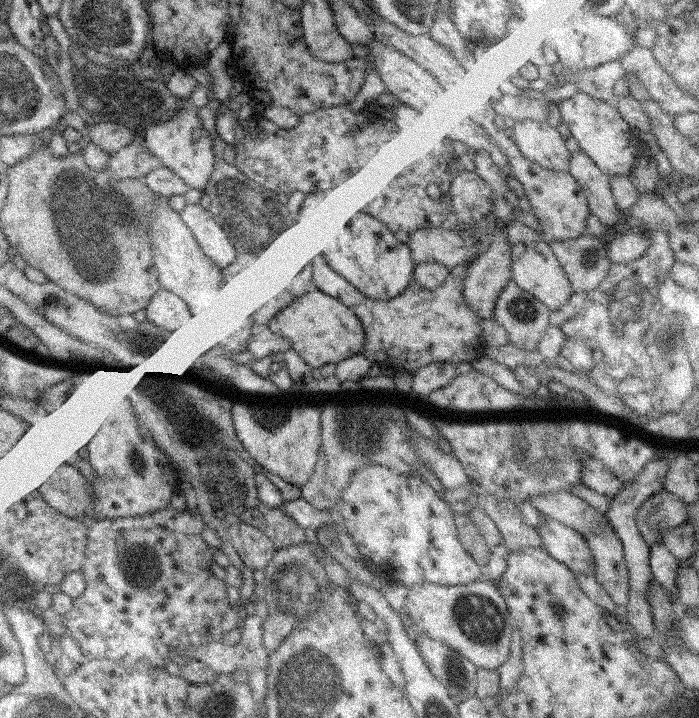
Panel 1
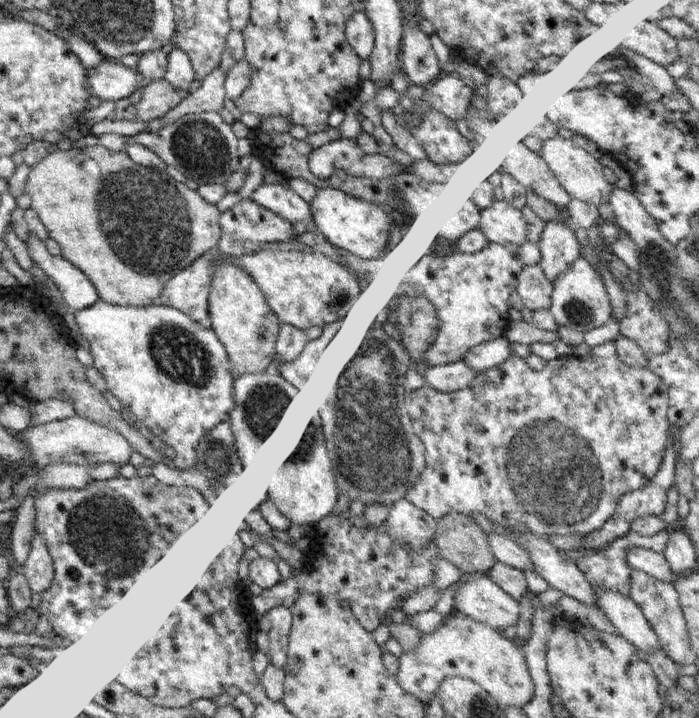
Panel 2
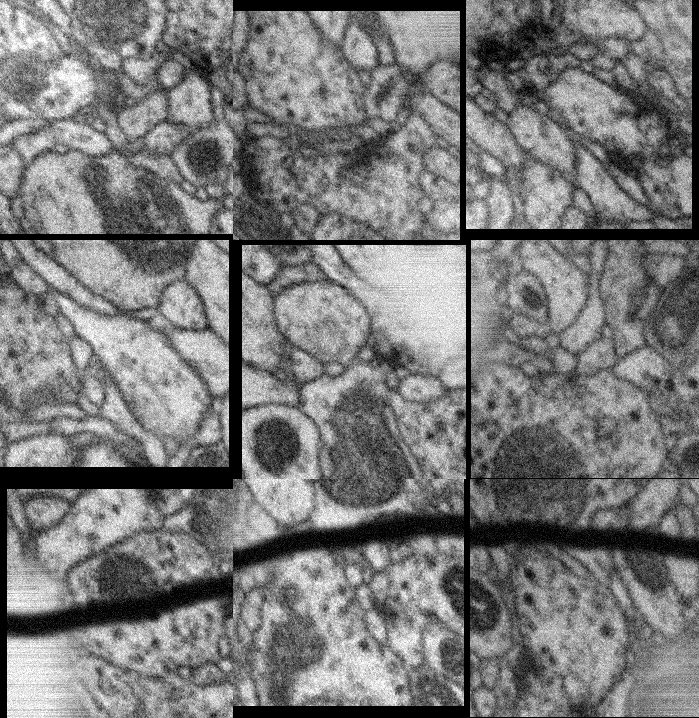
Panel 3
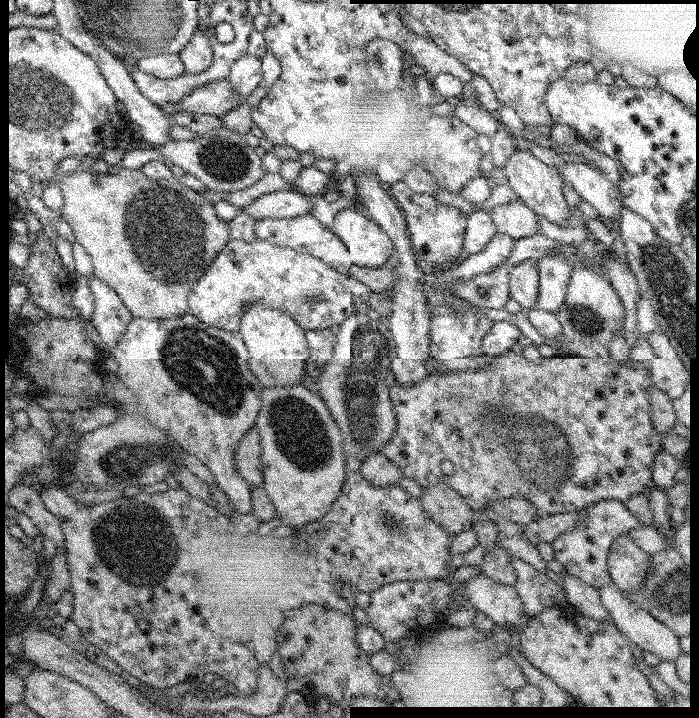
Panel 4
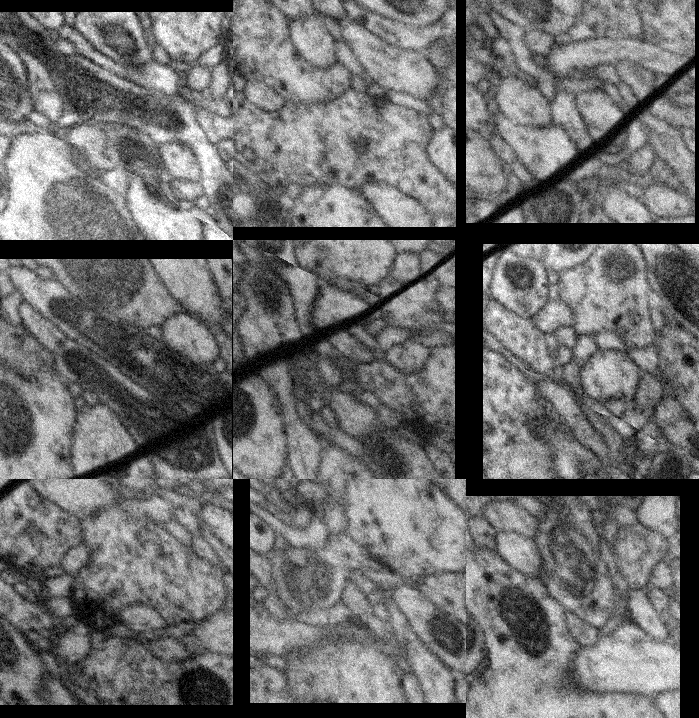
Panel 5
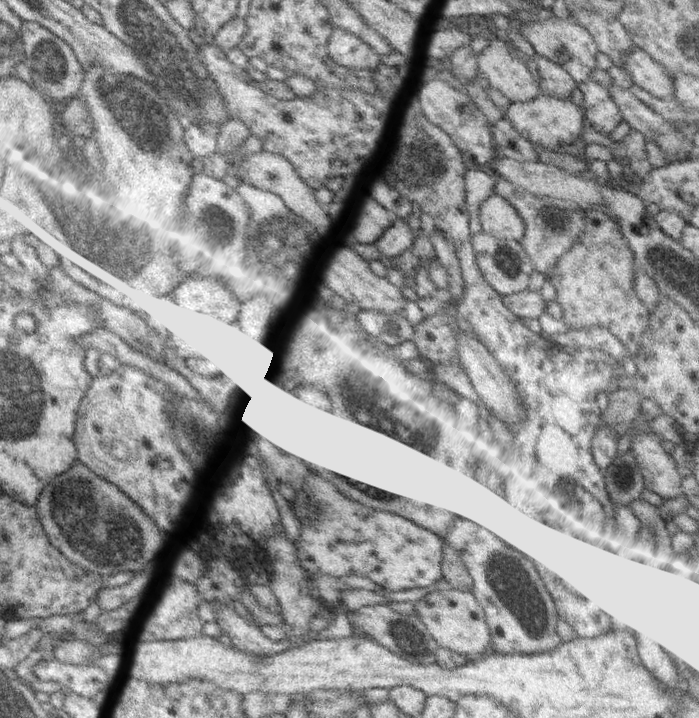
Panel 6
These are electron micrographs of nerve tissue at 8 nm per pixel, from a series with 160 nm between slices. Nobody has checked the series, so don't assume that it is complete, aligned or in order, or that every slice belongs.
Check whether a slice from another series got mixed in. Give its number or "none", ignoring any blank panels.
none

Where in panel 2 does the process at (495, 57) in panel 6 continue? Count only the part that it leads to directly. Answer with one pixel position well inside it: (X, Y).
(583, 177)

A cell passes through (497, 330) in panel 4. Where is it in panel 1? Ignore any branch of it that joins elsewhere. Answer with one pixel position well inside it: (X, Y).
(434, 377)

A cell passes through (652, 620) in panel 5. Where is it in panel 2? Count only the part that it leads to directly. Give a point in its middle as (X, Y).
(681, 553)

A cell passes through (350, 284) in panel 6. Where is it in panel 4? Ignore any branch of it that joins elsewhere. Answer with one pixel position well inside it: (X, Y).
(245, 274)

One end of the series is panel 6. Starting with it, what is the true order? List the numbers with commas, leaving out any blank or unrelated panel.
6, 5, 1, 3, 2, 4

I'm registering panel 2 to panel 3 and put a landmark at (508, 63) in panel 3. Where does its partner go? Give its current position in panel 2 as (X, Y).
(504, 62)

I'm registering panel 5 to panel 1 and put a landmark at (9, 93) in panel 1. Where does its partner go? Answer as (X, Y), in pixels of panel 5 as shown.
(10, 95)

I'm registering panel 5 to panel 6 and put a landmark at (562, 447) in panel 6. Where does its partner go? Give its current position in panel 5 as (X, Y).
(594, 469)

